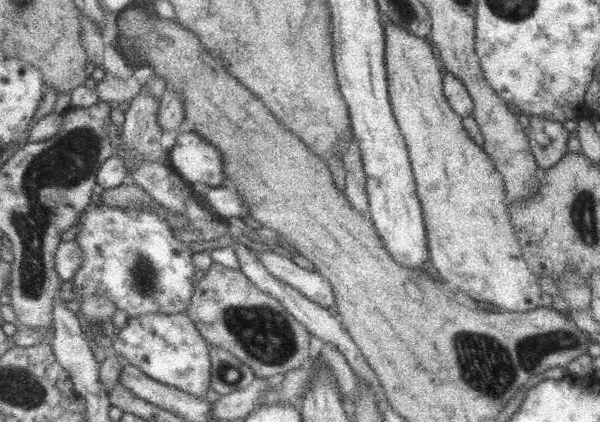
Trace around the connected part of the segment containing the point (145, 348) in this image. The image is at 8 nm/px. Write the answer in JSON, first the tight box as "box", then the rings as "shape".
{"box":[113,311,210,399],"shape":[[[184,311],[131,317],[113,339],[113,351],[123,355],[130,364],[140,367],[147,377],[163,385],[176,387],[187,395],[204,399],[210,388],[209,349],[203,335]]]}

